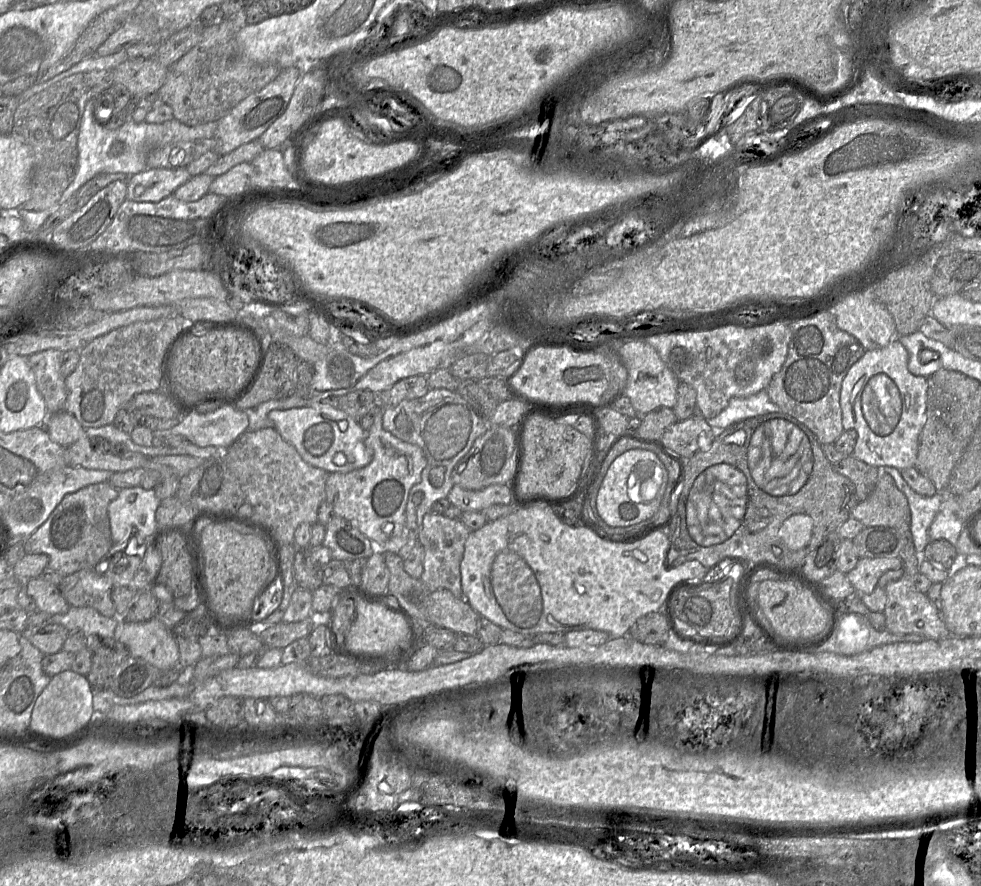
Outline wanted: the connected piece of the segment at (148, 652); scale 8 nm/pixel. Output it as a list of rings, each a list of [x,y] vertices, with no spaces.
[[[156,616],[144,622],[130,622],[119,618],[114,637],[130,650],[130,656],[144,659],[160,670],[167,670],[178,664],[179,647],[173,629],[169,629]]]

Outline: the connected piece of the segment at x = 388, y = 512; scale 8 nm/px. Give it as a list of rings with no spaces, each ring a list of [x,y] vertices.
[[[378,397],[378,405],[374,409],[374,423],[371,428],[366,431],[366,439],[365,445],[368,450],[371,451],[373,456],[372,461],[363,468],[352,470],[350,472],[341,473],[341,472],[334,472],[330,473],[329,477],[326,481],[326,500],[330,503],[335,511],[336,516],[340,516],[346,520],[348,520],[354,527],[356,527],[361,533],[363,533],[366,537],[373,541],[373,543],[377,546],[377,548],[381,548],[383,551],[393,551],[398,553],[408,542],[408,527],[407,527],[407,518],[406,518],[406,506],[408,503],[410,491],[412,487],[417,484],[421,480],[421,474],[423,469],[426,467],[427,460],[426,457],[420,447],[417,445],[411,444],[409,442],[405,442],[403,440],[398,439],[388,431],[384,430],[383,428],[383,415],[385,408],[379,404],[379,397]]]

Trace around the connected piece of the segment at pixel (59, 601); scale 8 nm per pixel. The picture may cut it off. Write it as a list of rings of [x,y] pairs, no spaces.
[[[42,576],[25,582],[25,589],[27,594],[36,602],[37,610],[48,615],[65,613],[70,608],[58,586],[47,582]]]

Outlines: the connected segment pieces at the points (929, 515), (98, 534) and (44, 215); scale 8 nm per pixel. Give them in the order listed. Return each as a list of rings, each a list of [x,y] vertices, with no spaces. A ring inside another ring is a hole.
[[[880,466],[880,475],[887,473],[893,477],[898,488],[905,494],[911,511],[911,532],[914,547],[918,555],[924,559],[924,550],[929,541],[929,528],[938,514],[946,495],[952,495],[945,491],[939,491],[933,496],[927,497],[916,493],[906,482],[901,469],[893,466]]]
[[[109,482],[94,483],[67,494],[47,520],[28,537],[30,553],[46,554],[49,557],[47,570],[63,576],[96,568],[113,546],[108,505],[118,494],[119,489]]]
[[[91,99],[87,102],[82,117],[78,136],[78,166],[73,181],[62,193],[59,201],[51,207],[42,211],[27,211],[20,207],[17,210],[18,215],[24,223],[27,233],[38,234],[44,222],[95,175],[99,173],[137,174],[146,169],[146,151],[149,149],[169,143],[212,138],[216,135],[216,132],[217,121],[188,126],[176,118],[160,124],[147,123],[146,121],[126,121],[122,127],[111,130],[97,120],[95,99]]]

